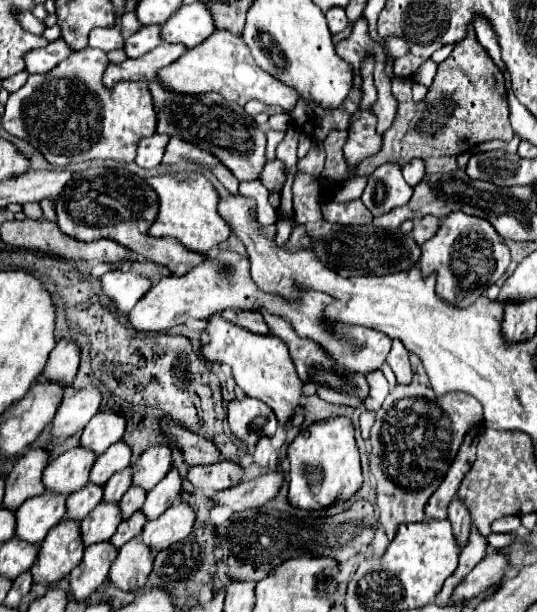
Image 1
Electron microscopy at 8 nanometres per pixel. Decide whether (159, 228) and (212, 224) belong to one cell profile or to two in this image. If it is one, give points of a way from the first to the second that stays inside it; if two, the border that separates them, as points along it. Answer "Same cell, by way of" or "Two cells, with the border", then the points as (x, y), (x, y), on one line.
Same cell, by way of (211, 230)

